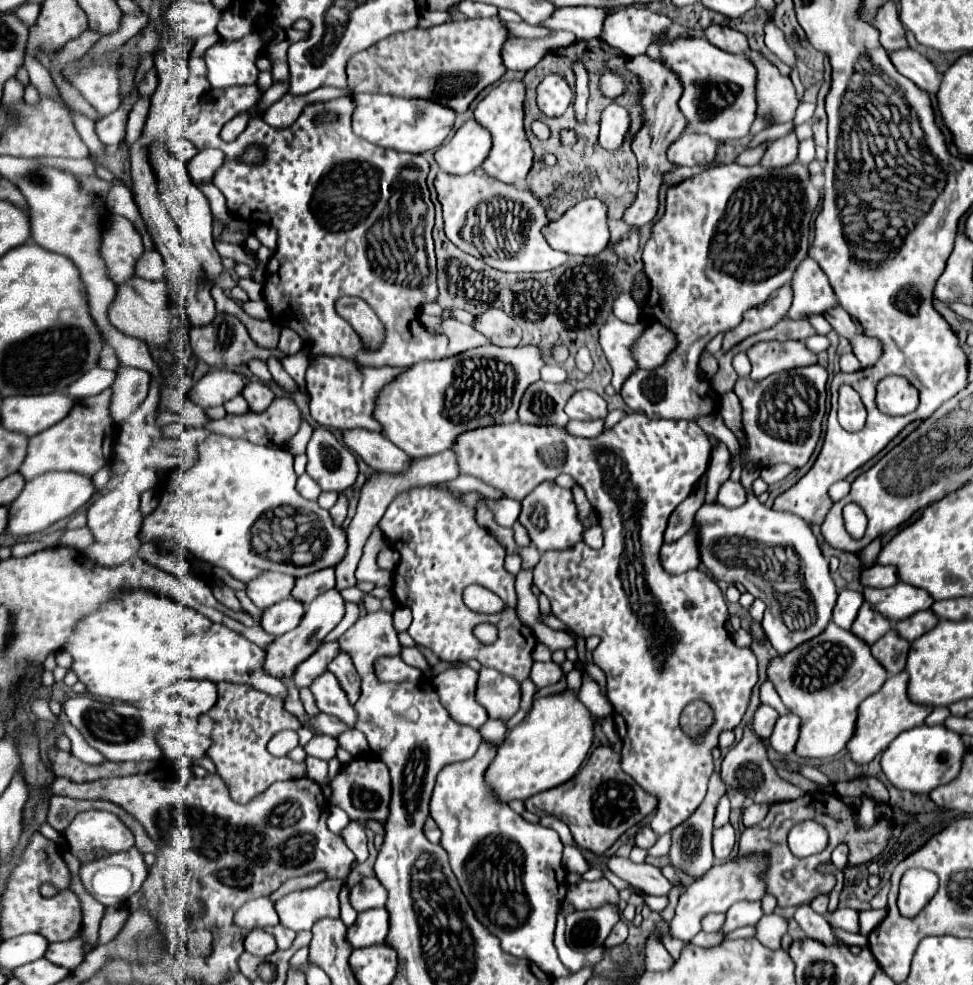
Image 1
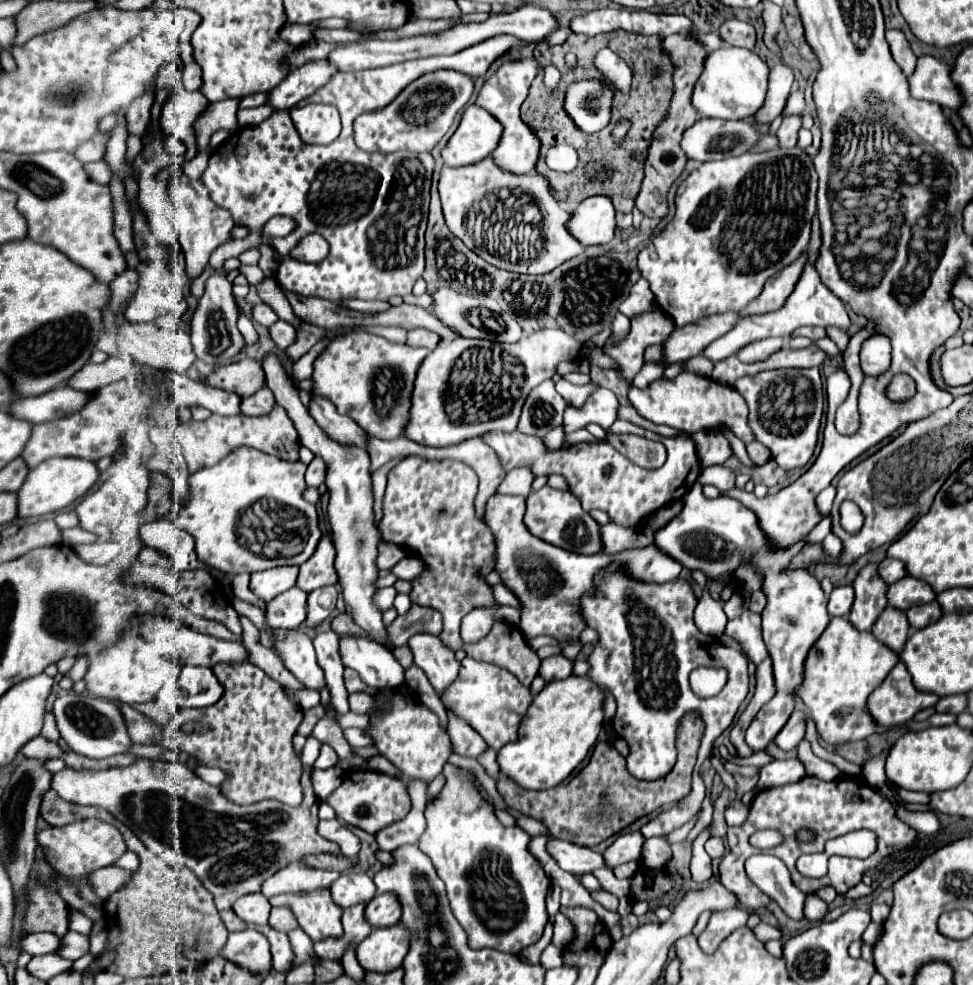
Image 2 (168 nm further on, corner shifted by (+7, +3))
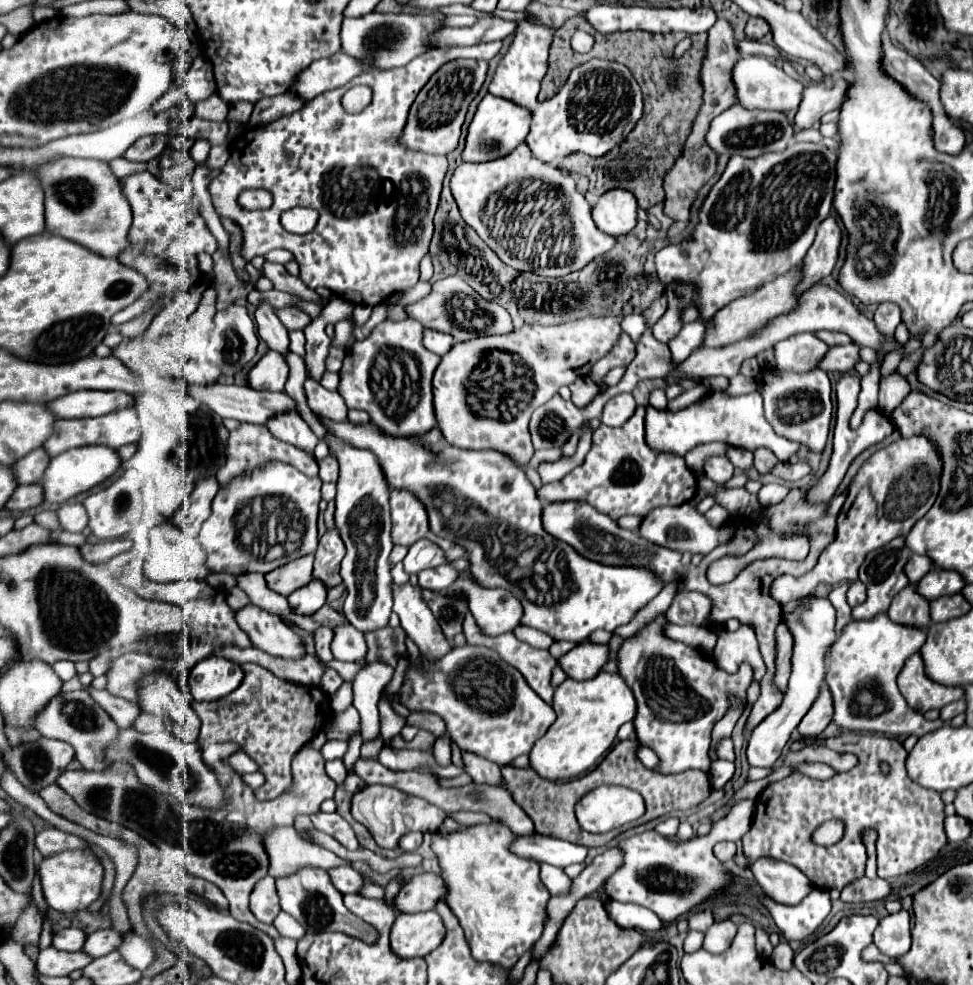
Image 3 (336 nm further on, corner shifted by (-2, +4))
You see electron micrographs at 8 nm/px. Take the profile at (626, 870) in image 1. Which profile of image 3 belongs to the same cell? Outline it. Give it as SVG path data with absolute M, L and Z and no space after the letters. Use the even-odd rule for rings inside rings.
M542 834L520 836L512 844L512 848L518 856L536 860L540 864L552 864L558 868L566 868L576 862L584 862L584 858L588 856L586 846L570 844L566 840L558 840L558 838L550 838L550 836L542 836Z

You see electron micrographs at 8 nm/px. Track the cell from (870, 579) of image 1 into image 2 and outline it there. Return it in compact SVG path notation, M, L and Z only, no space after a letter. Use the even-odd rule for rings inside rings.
M887 557L879 567L881 567L881 569L879 569L879 575L881 575L889 585L895 583L895 581L899 581L899 579L903 579L903 577L907 575L905 563L899 561L899 559L889 559L889 557Z

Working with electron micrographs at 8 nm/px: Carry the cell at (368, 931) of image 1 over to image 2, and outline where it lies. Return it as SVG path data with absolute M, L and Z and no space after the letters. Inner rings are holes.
M393 893L375 895L373 901L367 903L365 917L373 927L389 927L401 919L401 903Z

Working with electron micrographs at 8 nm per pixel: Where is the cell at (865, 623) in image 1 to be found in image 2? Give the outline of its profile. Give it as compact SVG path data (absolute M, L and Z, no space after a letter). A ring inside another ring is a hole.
M867 563L865 567L861 567L859 575L853 581L855 603L851 607L849 621L859 631L871 629L873 623L877 621L877 617L881 615L881 611L887 607L885 589L889 589L889 585L885 581L881 581L877 567L879 567L879 563Z

